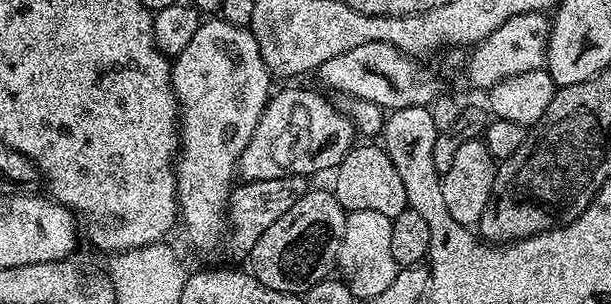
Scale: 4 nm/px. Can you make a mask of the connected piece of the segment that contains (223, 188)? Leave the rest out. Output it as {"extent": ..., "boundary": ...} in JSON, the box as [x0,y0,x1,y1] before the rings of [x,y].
{"extent":[171,17,271,247],"boundary":[[[219,17],[206,18],[201,27],[195,29],[195,37],[191,37],[187,49],[183,49],[183,53],[172,60],[171,70],[173,91],[177,94],[180,108],[179,154],[175,159],[179,215],[194,245],[209,247],[216,241],[217,235],[226,234],[227,208],[235,186],[237,162],[243,149],[247,149],[247,141],[251,133],[255,133],[255,125],[259,125],[259,117],[271,98],[271,74],[260,56],[256,37],[249,27],[231,25]]]}

